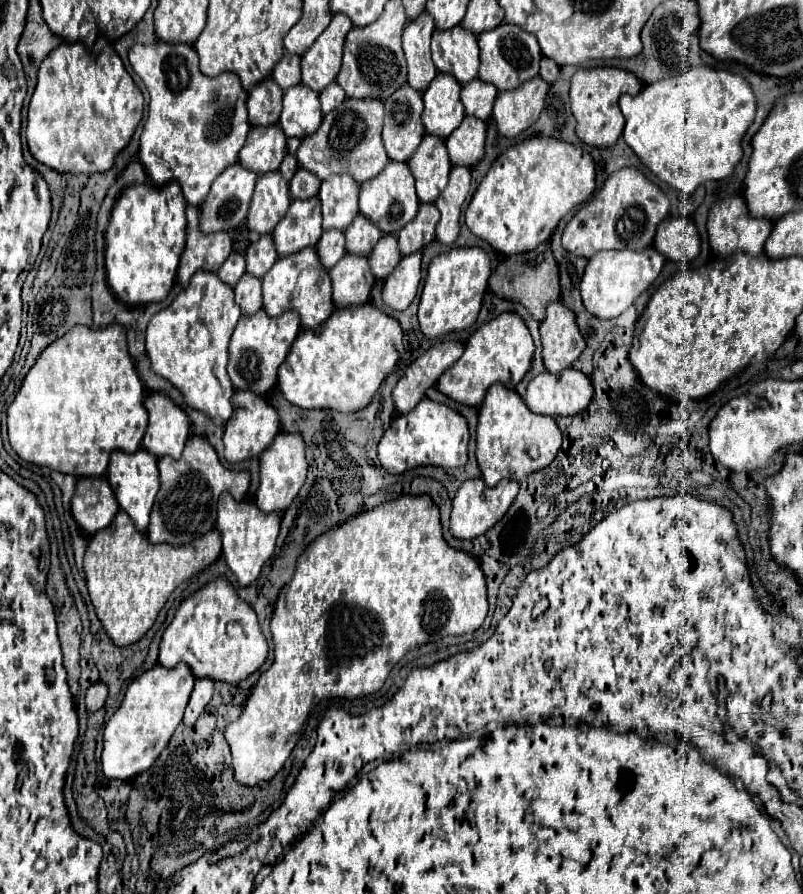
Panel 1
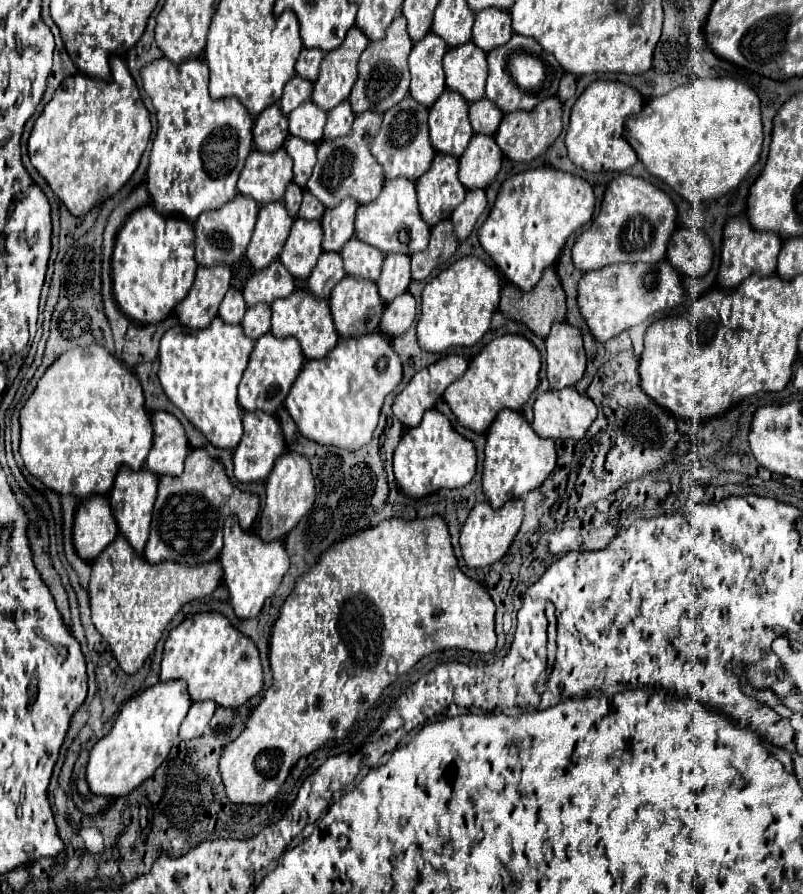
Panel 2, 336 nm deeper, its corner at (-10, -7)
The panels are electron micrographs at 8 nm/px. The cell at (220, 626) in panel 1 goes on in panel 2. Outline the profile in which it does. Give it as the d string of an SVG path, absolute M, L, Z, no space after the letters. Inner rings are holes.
M219 612L187 616L171 630L161 660L161 682L185 680L193 702L213 700L223 708L239 708L263 688L263 670L257 646L237 632Z

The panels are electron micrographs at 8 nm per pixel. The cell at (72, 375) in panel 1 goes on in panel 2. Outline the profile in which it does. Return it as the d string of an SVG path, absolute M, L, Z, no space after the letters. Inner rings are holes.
M87 346L87 348L79 348L79 350L69 350L67 354L63 354L63 358L57 358L47 368L47 372L41 376L35 392L29 396L29 400L21 408L19 420L21 420L21 458L25 458L25 468L29 470L29 474L39 478L53 492L71 494L71 496L77 496L77 498L87 498L87 496L93 496L93 494L107 496L111 486L113 486L115 474L119 472L121 466L127 466L131 470L141 470L143 462L145 462L145 458L149 454L151 438L153 438L149 414L147 414L147 410L143 406L143 390L141 390L141 384L139 384L137 376L131 370L127 370L115 356L111 356L103 346Z

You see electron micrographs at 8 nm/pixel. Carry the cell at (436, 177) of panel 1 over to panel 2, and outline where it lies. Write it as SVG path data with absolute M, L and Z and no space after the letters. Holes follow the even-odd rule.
M437 154L431 170L415 184L421 218L429 226L451 218L453 210L465 200L467 194L457 178L457 158L449 154Z

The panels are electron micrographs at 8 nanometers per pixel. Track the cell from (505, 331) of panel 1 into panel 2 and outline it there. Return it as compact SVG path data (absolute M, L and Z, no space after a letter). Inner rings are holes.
M507 334L489 342L471 360L463 378L453 382L445 390L443 398L461 426L485 434L501 408L511 408L519 412L529 402L531 392L539 384L539 376L537 376L539 368L541 368L539 350L525 336Z

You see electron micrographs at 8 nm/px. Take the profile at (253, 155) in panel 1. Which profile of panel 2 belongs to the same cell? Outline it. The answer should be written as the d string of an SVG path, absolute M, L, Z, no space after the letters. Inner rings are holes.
M283 148L271 154L253 150L239 176L237 190L239 194L253 198L257 204L267 204L281 200L291 180L293 162Z

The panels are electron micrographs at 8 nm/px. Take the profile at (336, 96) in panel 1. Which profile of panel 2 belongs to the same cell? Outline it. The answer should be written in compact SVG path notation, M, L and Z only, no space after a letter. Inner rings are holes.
M347 100L341 102L339 106L335 106L329 112L329 118L327 118L327 124L325 124L325 130L323 130L323 138L335 140L335 138L341 138L341 136L349 136L351 126L353 126L353 118L355 118L355 114L351 110L351 104Z

